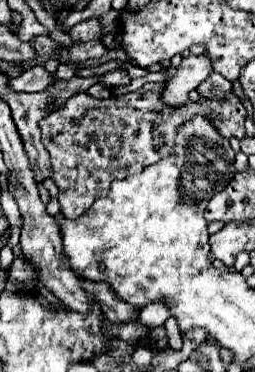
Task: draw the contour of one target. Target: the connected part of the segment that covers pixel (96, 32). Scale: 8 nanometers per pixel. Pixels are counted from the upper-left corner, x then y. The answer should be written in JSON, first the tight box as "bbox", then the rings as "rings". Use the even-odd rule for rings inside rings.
{"bbox":[69,16,103,42],"rings":[[[93,16],[93,18],[87,18],[79,24],[75,24],[71,30],[69,30],[69,36],[73,42],[89,42],[89,40],[101,40],[103,36],[103,24],[99,20],[99,16]]]}

